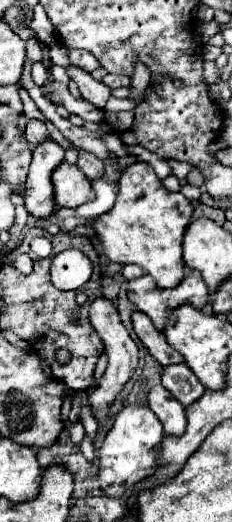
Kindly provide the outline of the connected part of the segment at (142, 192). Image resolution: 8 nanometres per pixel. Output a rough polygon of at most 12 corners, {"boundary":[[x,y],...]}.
{"boundary":[[148,162],[90,226],[104,256],[160,288],[184,278],[192,204]]}

